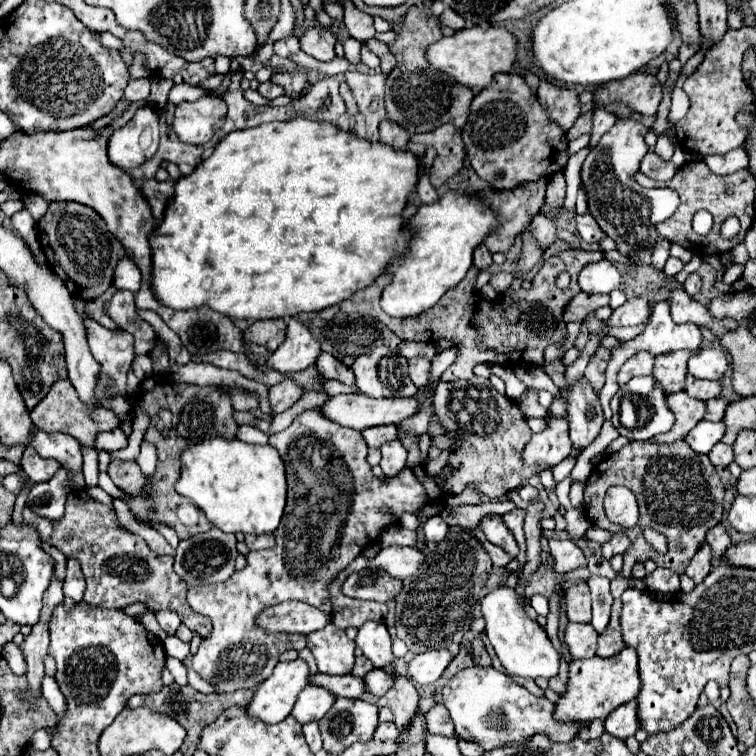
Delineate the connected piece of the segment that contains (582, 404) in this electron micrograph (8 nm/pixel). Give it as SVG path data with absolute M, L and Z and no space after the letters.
M584 378L572 386L572 396L568 400L568 424L570 440L578 450L588 448L594 438L600 434L604 414L598 402L598 396L584 384Z

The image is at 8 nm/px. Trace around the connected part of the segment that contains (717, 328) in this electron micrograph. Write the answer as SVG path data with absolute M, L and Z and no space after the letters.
M672 288L666 300L670 304L672 320L676 320L678 324L680 322L694 322L694 324L706 326L716 336L736 328L734 320L716 320L716 318L712 318L708 308L704 308L700 302L694 302L682 288Z

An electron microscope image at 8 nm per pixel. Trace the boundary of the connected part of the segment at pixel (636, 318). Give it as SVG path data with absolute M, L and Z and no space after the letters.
M634 296L612 312L608 324L610 326L638 326L638 324L644 324L648 316L650 316L648 300L642 296Z

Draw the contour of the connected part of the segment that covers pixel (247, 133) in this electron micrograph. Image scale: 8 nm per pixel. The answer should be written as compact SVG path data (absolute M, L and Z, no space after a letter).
M296 118L290 122L268 122L256 128L232 132L224 136L212 156L200 162L192 174L182 176L174 182L174 194L166 204L164 216L154 232L148 236L152 250L152 276L150 286L158 302L172 310L192 310L208 306L230 318L268 320L296 316L302 312L318 312L350 298L356 290L366 288L384 272L386 262L400 250L406 248L406 236L402 236L402 212L406 206L406 196L412 192L418 176L418 158L412 152L394 150L380 142L362 140L350 132L338 132L336 126L328 122L312 122L306 118Z

